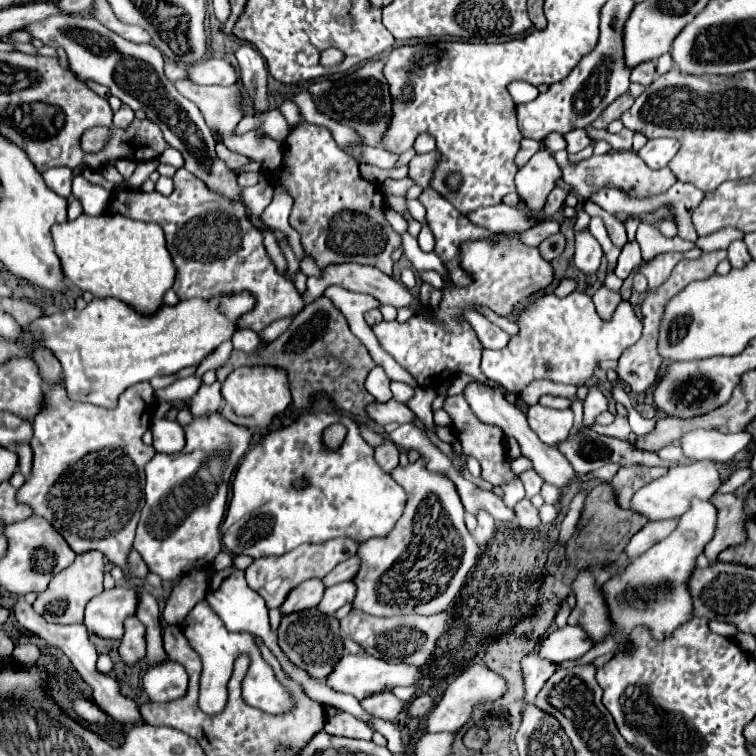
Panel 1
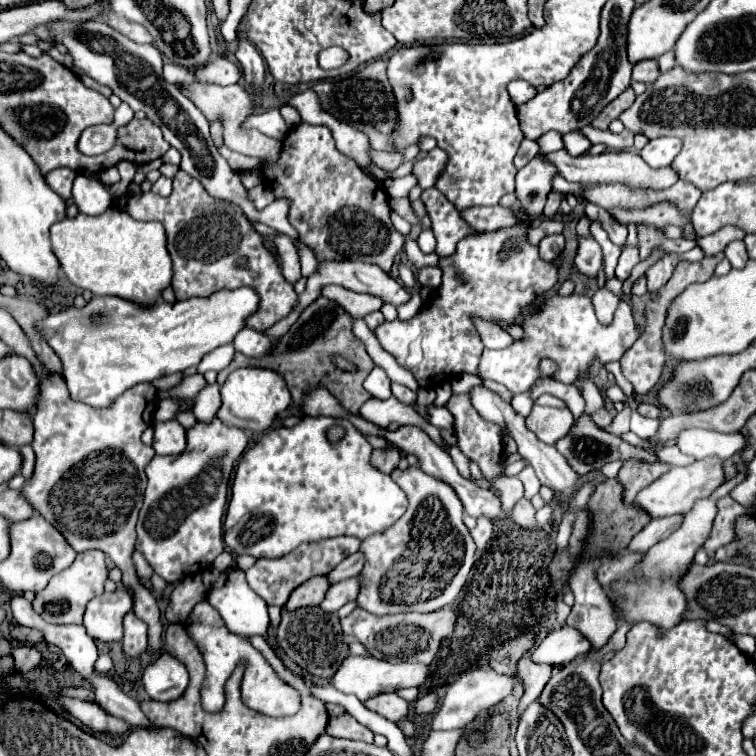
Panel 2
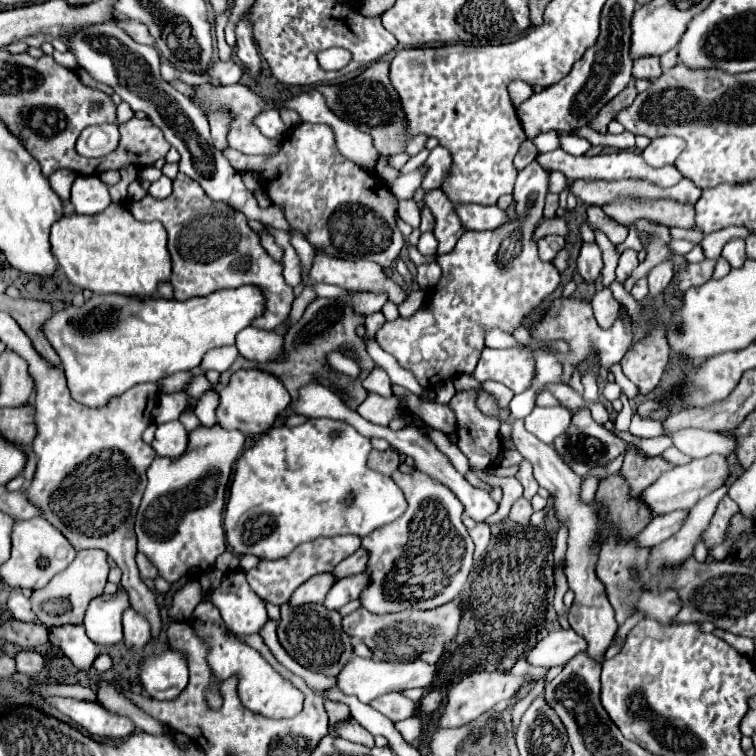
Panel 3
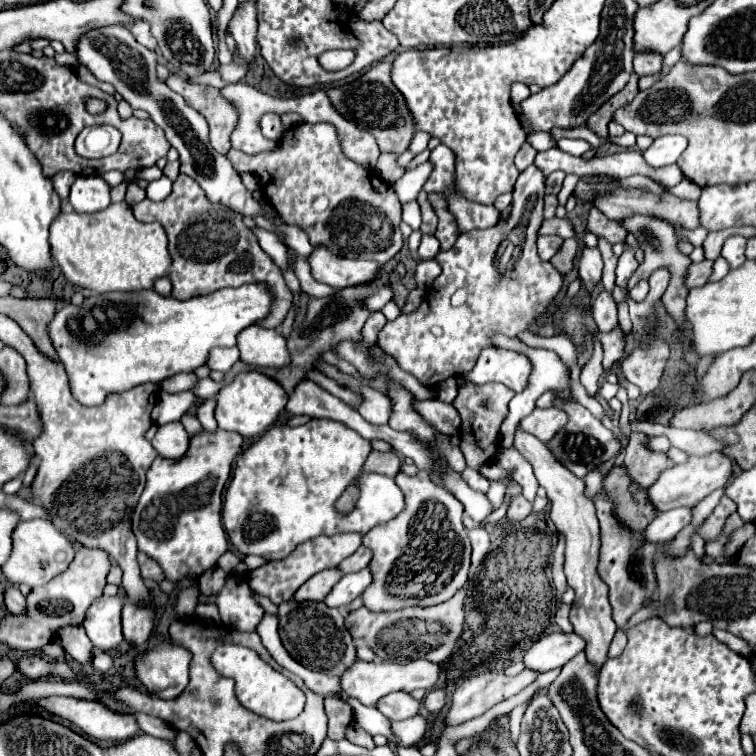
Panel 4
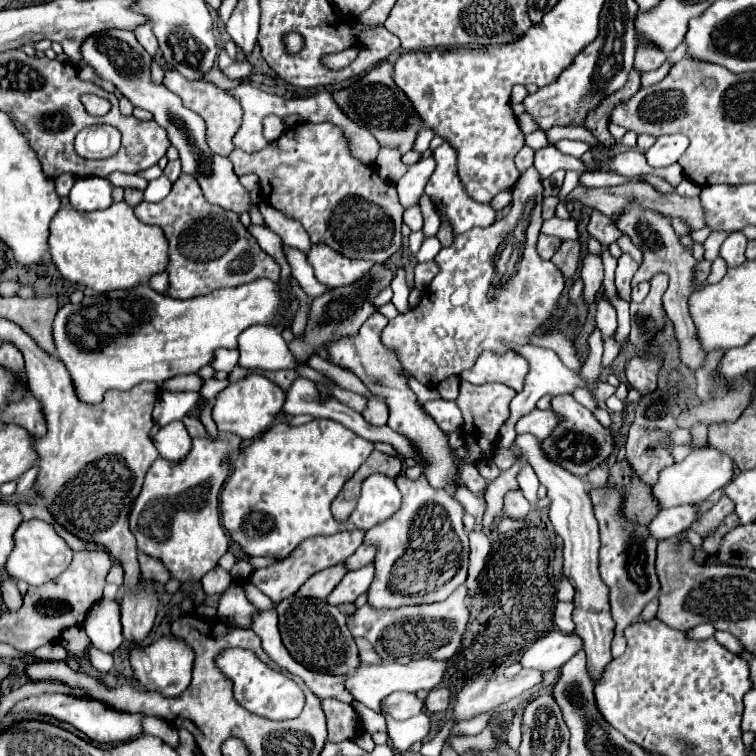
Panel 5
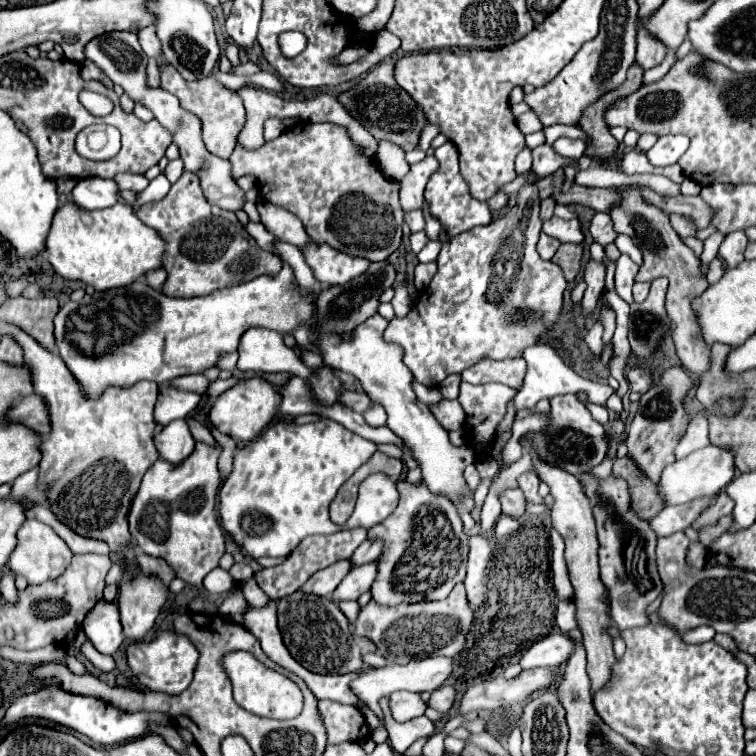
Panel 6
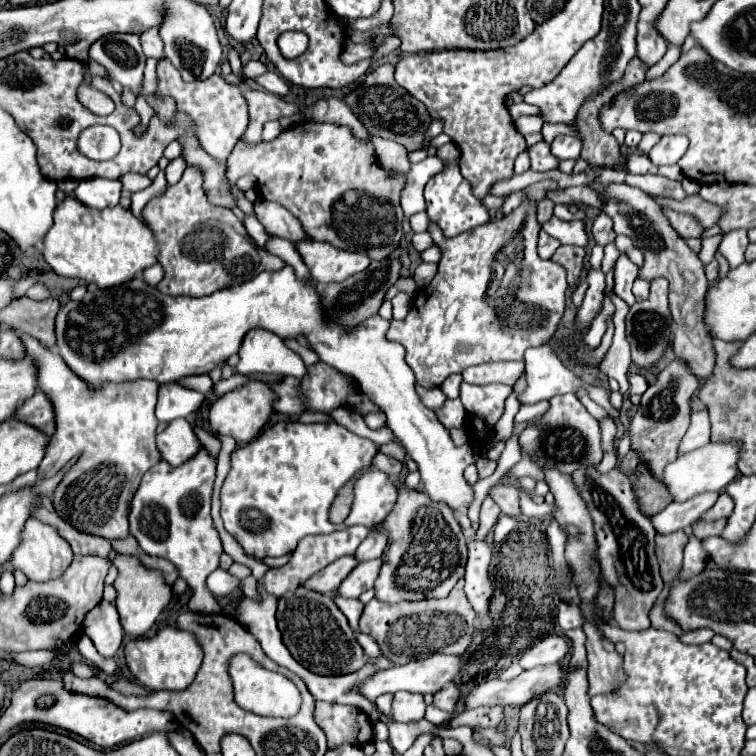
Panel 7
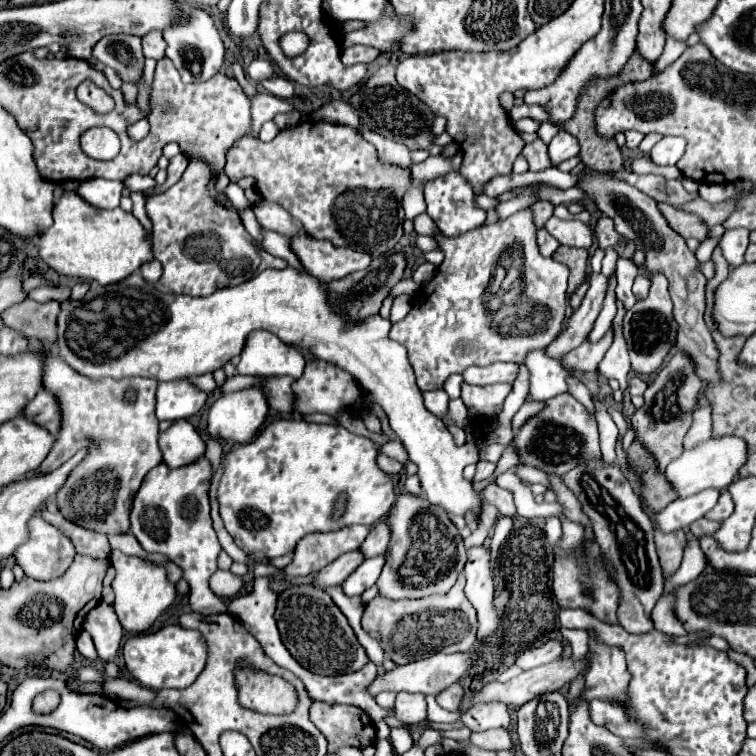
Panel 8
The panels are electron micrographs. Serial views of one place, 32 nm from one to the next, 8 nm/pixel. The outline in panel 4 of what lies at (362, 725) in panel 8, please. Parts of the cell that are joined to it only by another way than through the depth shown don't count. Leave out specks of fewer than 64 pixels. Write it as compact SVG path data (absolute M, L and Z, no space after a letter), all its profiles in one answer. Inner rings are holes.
M327 697L324 699L324 710L328 716L328 738L330 740L346 738L348 728L354 724L352 708L338 698Z

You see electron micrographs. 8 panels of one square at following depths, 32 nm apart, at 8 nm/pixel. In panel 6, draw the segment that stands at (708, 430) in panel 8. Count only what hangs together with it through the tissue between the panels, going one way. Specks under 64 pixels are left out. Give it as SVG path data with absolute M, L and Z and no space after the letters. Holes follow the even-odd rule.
M698 414L692 418L686 436L676 446L676 458L684 458L686 454L694 452L696 448L702 448L708 444L710 444L710 440L708 440L708 418Z

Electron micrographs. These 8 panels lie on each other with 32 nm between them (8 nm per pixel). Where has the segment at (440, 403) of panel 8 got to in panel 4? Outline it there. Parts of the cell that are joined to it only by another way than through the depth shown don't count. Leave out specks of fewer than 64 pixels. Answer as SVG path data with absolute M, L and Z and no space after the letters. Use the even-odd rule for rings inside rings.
M394 368L394 370L390 370L390 372L398 378L398 382L404 382L404 384L408 386L408 390L410 390L418 400L430 400L430 398L436 398L434 392L430 392L428 388L424 388L412 374L404 372L402 368Z

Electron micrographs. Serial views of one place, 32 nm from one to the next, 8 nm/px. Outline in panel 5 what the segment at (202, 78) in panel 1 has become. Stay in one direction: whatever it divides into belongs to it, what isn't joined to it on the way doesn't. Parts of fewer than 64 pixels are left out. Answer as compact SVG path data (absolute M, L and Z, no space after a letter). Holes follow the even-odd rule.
M234 62L224 70L224 74L230 78L246 78L252 72L254 72L254 66L250 62Z

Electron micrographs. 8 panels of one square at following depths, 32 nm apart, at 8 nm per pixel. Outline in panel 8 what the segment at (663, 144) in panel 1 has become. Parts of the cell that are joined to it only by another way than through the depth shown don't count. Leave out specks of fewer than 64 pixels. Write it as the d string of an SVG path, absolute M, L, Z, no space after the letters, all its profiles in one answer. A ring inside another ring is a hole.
M664 136L650 152L650 158L658 166L674 166L686 148L686 140L678 136Z

